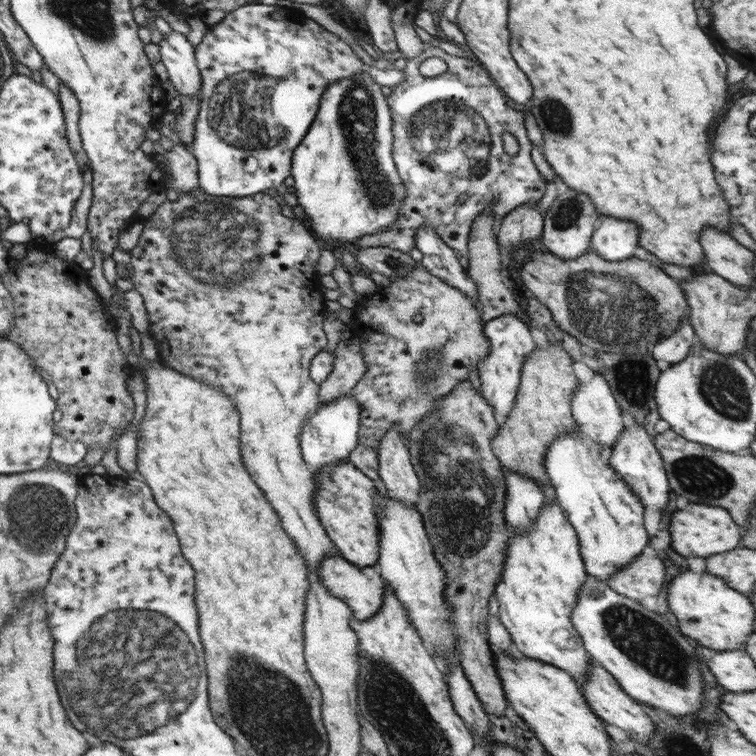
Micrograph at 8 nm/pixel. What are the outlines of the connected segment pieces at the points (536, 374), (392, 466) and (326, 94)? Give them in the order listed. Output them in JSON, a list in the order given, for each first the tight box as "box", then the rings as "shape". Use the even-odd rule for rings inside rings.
[{"box":[491,343,580,492],"shape":[[[548,343],[548,348],[538,348],[534,350],[534,354],[528,354],[522,366],[522,380],[520,380],[519,389],[516,393],[516,402],[512,412],[508,414],[508,418],[502,420],[499,425],[498,432],[494,435],[491,442],[492,450],[501,462],[503,470],[506,472],[514,472],[514,474],[522,474],[528,476],[530,480],[534,480],[539,484],[544,492],[544,486],[550,486],[550,479],[546,475],[544,469],[544,459],[546,451],[550,443],[558,436],[566,433],[578,431],[578,424],[572,415],[572,396],[573,392],[580,384],[578,378],[574,374],[573,360],[560,346]]]},{"box":[377,426,421,510],"shape":[[[391,426],[377,450],[379,484],[386,488],[386,495],[417,510],[421,485],[409,453],[409,447],[399,433],[399,426]]]},{"box":[291,73,406,249],"shape":[[[356,73],[348,78],[341,78],[332,84],[329,84],[322,93],[319,109],[314,119],[314,122],[309,126],[308,133],[300,144],[294,149],[291,164],[291,176],[294,179],[294,188],[296,193],[294,199],[298,200],[298,206],[304,209],[305,216],[308,217],[304,222],[307,224],[309,230],[316,236],[318,241],[332,249],[338,248],[342,242],[349,244],[348,246],[356,247],[358,240],[367,234],[374,234],[384,229],[387,229],[392,223],[395,223],[399,215],[399,206],[404,202],[406,191],[399,177],[398,171],[393,161],[393,137],[392,137],[392,119],[391,112],[384,94],[379,85],[368,73]]]}]

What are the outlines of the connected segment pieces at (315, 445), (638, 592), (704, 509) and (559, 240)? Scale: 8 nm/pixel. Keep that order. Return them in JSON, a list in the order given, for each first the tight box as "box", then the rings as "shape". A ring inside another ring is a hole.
[{"box":[299,394,360,477],"shape":[[[346,394],[328,404],[321,404],[314,416],[303,422],[299,436],[301,451],[303,459],[316,477],[326,465],[336,461],[348,461],[350,453],[359,443],[360,419],[360,406],[350,394]]]},{"box":[606,553,666,602],"shape":[[[640,553],[606,581],[618,594],[640,602],[646,596],[657,596],[664,588],[666,569],[658,557]]]},{"box":[668,504,742,557],"shape":[[[688,504],[685,509],[676,510],[670,516],[668,530],[671,536],[671,546],[682,557],[707,556],[728,552],[739,546],[742,527],[732,522],[730,514],[717,506],[703,504]]]},{"box":[542,187,600,259],"shape":[[[563,187],[550,208],[543,214],[542,244],[561,259],[573,259],[592,250],[591,236],[597,229],[600,214],[587,194]]]}]

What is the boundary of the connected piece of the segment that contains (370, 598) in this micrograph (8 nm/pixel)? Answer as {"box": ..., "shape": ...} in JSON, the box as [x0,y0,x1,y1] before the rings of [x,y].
{"box":[317,553,386,620],"shape":[[[336,553],[321,560],[317,573],[325,589],[352,609],[355,619],[368,620],[374,614],[378,614],[378,609],[383,603],[382,597],[386,582],[377,567],[356,566],[348,562],[340,553]]]}

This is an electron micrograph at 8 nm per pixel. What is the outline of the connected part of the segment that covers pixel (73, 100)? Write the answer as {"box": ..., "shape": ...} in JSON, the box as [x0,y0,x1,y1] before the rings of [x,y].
{"box":[59,82,91,172],"shape":[[[62,82],[59,84],[59,94],[62,106],[64,106],[70,147],[72,147],[73,153],[78,158],[81,169],[90,172],[91,166],[88,160],[89,156],[84,150],[79,132],[80,105],[78,97],[72,92],[72,89],[69,86],[66,86]]]}

